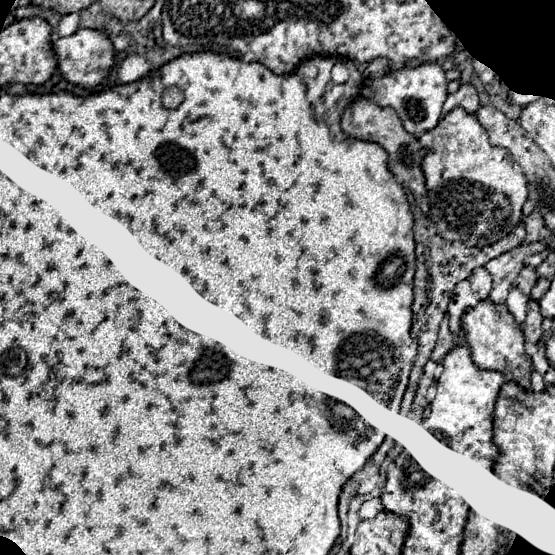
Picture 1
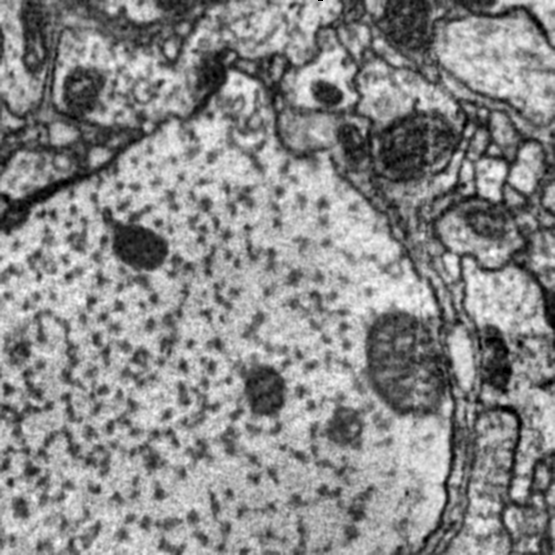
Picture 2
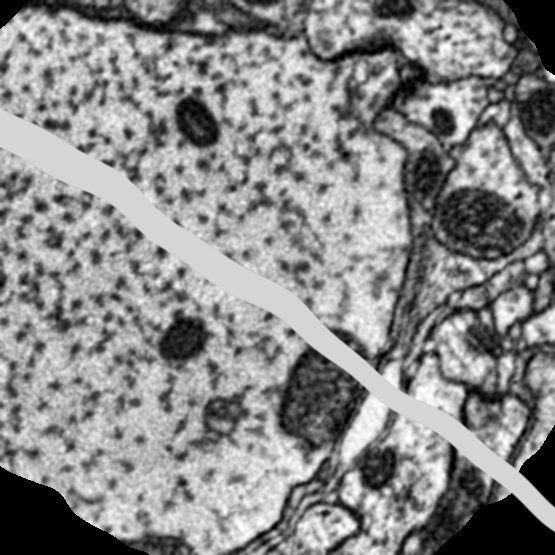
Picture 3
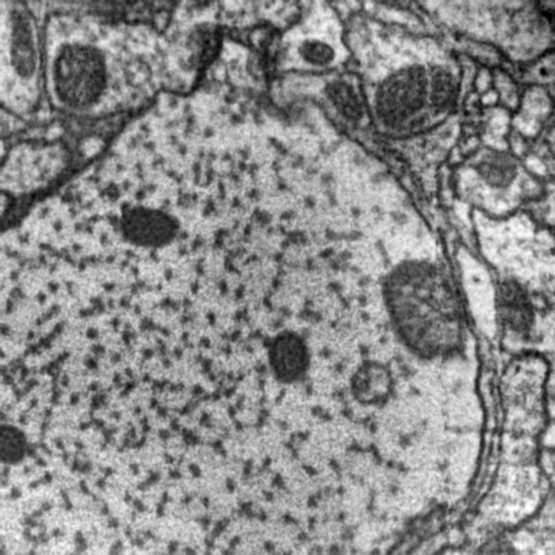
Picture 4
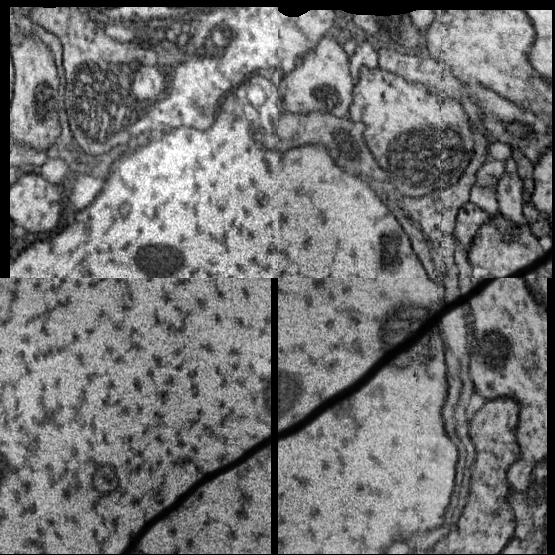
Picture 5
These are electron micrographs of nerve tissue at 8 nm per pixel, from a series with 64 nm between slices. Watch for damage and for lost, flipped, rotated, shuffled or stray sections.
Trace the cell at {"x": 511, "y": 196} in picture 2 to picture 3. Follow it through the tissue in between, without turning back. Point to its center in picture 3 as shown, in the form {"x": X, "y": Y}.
{"x": 513, "y": 336}

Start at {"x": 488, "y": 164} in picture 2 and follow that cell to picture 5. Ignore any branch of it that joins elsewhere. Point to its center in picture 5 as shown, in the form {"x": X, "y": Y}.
{"x": 510, "y": 191}

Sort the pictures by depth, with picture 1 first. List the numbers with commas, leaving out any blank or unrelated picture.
1, 5, 3, 4, 2

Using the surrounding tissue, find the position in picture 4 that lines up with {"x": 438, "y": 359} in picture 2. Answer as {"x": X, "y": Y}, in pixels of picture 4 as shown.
{"x": 460, "y": 306}

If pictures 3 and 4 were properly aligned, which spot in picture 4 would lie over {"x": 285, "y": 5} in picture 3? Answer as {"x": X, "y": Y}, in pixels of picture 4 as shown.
{"x": 122, "y": 83}

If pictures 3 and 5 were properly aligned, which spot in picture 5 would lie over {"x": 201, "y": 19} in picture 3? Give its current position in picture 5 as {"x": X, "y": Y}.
{"x": 95, "y": 181}

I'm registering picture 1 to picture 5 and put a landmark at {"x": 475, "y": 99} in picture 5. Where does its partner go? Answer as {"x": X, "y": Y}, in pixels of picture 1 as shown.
{"x": 545, "y": 182}

